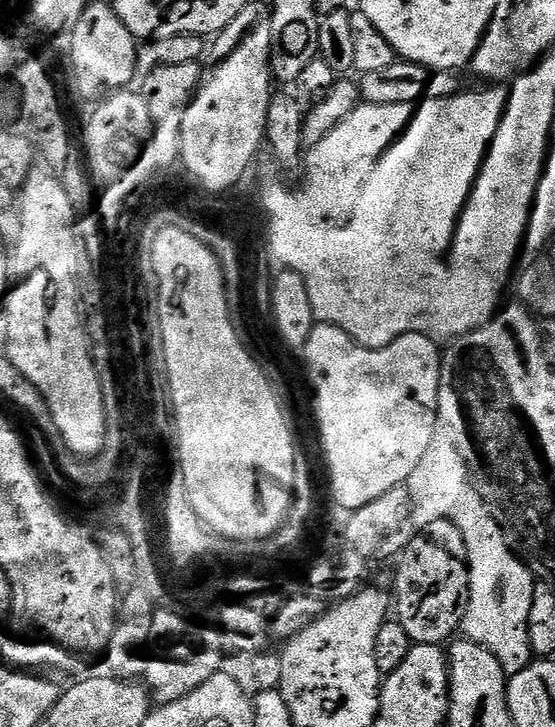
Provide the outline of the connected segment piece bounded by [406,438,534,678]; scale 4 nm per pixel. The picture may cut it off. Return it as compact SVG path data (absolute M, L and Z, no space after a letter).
M437 438L430 450L414 466L414 474L406 485L412 518L417 525L449 520L462 530L462 542L468 555L470 594L468 609L464 615L462 632L467 639L478 642L498 658L504 675L511 678L527 664L532 663L534 653L528 637L530 602L534 598L534 577L528 565L512 551L504 531L490 514L472 484L472 475L452 441Z

